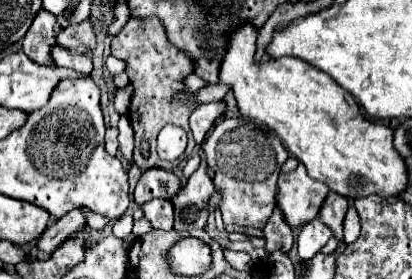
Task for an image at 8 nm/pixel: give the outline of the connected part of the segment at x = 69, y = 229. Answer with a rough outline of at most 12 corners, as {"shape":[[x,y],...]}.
{"shape":[[83,212],[61,216],[37,240],[51,254],[71,234],[85,226]]}

